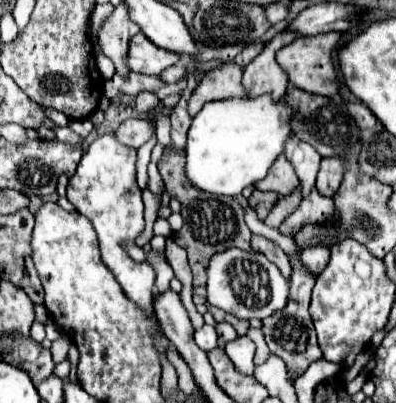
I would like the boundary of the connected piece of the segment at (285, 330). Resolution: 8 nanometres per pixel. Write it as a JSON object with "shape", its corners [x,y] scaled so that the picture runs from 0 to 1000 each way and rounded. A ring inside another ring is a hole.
{"shape":[[[732,640],[737,650],[737,695],[732,695],[732,734],[727,749],[712,769],[702,769],[702,779],[687,779],[682,789],[662,794],[662,824],[672,839],[677,864],[687,868],[687,878],[707,883],[717,898],[727,898],[727,913],[758,933],[773,923],[773,913],[813,888],[813,873],[803,868],[803,849],[798,849],[798,829],[793,829],[793,809],[788,809],[788,789],[778,774],[783,759],[783,725],[793,710],[793,690],[758,660],[753,645]]]}

